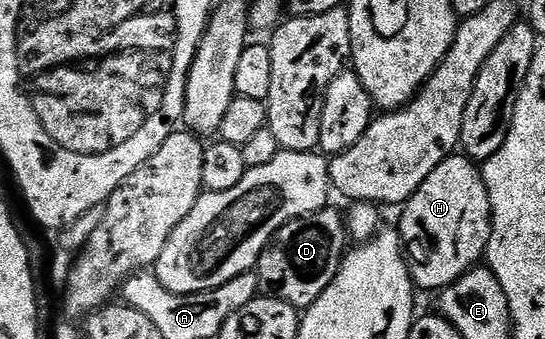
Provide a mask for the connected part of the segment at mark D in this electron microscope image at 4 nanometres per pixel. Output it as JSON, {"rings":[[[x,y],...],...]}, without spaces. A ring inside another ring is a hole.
{"rings":[[[324,207],[309,215],[301,215],[282,225],[271,236],[271,244],[263,248],[257,266],[259,288],[266,296],[276,297],[297,310],[306,311],[323,294],[325,287],[329,287],[329,283],[333,283],[349,249],[349,234],[344,214],[342,212],[339,214],[337,210],[331,208]]]}

